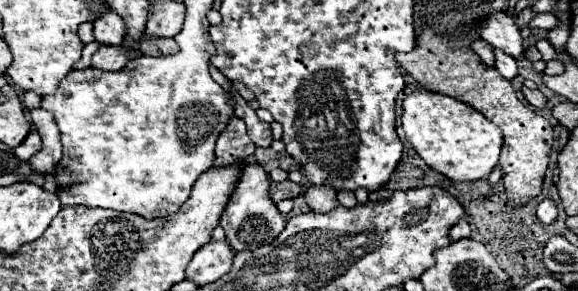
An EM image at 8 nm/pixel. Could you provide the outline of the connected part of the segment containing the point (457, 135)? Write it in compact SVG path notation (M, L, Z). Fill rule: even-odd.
M429 90L407 94L403 102L401 122L409 142L425 160L425 164L453 182L471 182L487 178L499 160L503 146L499 126L489 122L471 106L457 102L455 98L447 98Z

